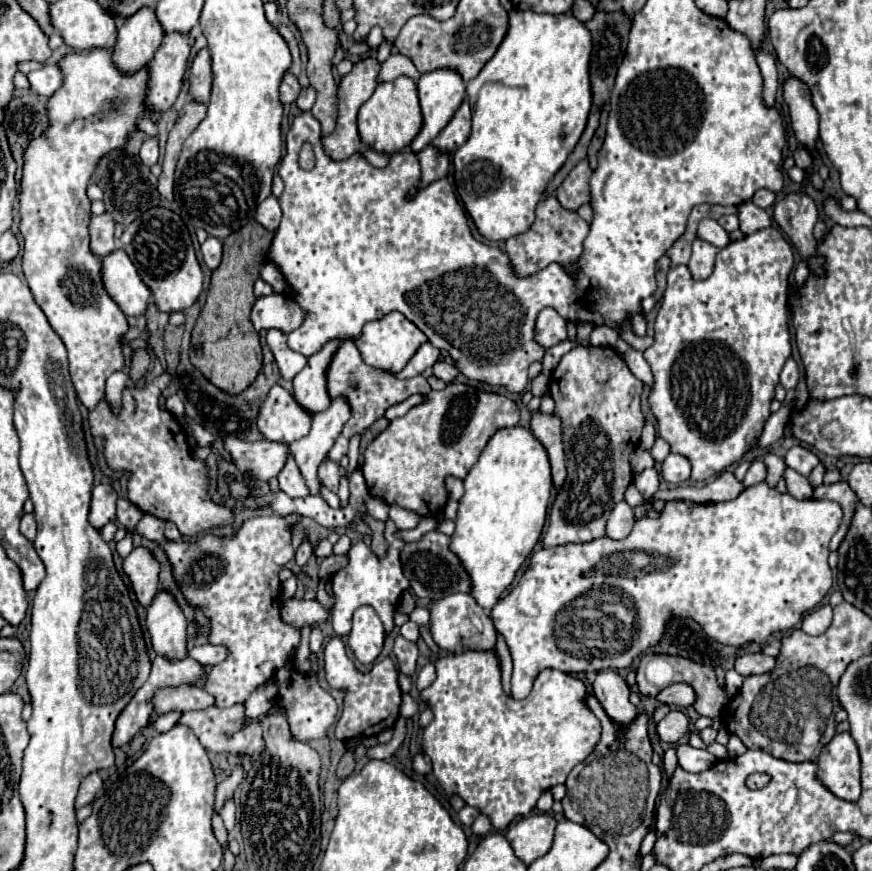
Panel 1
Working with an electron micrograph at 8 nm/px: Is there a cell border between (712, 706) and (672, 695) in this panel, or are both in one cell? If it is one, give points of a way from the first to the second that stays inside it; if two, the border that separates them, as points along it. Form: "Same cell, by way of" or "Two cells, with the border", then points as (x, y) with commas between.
Two cells, with the border (674, 683), (688, 683), (688, 685), (691, 685), (696, 690), (697, 702), (695, 702), (695, 705), (693, 707)

